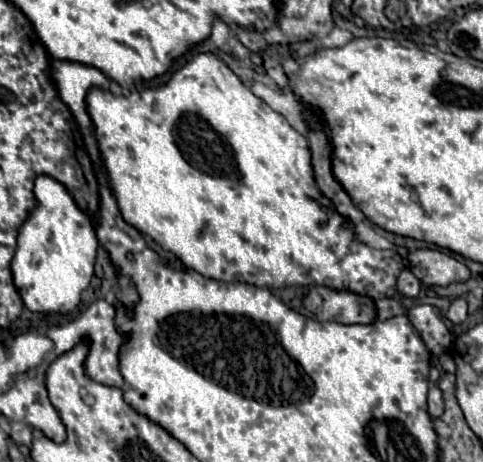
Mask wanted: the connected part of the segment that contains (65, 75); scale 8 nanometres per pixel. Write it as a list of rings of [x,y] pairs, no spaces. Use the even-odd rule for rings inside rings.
[[[52,61],[52,79],[58,87],[60,99],[70,107],[70,111],[76,117],[82,133],[86,135],[88,153],[94,159],[94,163],[98,165],[100,153],[98,153],[98,147],[94,143],[92,123],[90,123],[88,113],[86,113],[84,97],[86,97],[90,87],[108,89],[108,85],[110,85],[108,77],[102,71],[88,67],[88,65],[80,65],[80,63],[72,63],[72,61]]]

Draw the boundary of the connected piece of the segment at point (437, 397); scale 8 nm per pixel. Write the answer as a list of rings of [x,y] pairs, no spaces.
[[[430,385],[430,391],[428,391],[428,415],[430,415],[430,419],[438,419],[444,411],[442,407],[444,407],[442,391],[436,385]]]

